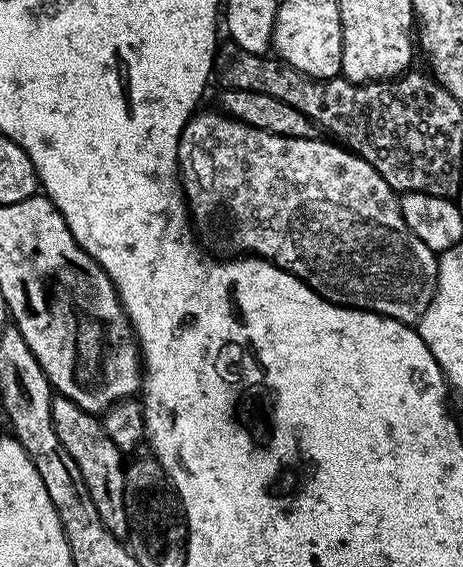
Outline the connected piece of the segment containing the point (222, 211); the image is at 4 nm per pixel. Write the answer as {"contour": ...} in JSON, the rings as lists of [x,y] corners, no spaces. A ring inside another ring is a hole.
{"contour":[[[213,110],[213,112],[197,111],[182,130],[180,145],[178,146],[180,182],[184,185],[184,198],[195,231],[199,233],[202,240],[202,235],[204,235],[205,241],[203,240],[203,243],[213,253],[260,256],[271,264],[277,264],[278,267],[285,268],[290,274],[294,274],[302,282],[309,284],[319,296],[330,301],[331,304],[342,304],[345,308],[361,308],[367,312],[377,312],[383,316],[400,320],[404,324],[415,325],[422,318],[422,314],[426,314],[426,306],[430,306],[430,302],[436,293],[437,253],[432,252],[422,242],[422,238],[418,238],[412,233],[410,226],[406,226],[406,222],[402,218],[397,193],[393,192],[390,185],[384,181],[382,174],[378,174],[378,170],[374,170],[374,166],[370,166],[370,162],[366,162],[355,152],[335,142],[320,139],[286,138],[278,134],[270,134],[266,130],[258,130],[254,126],[246,126],[242,122],[238,122],[216,110]]]}

